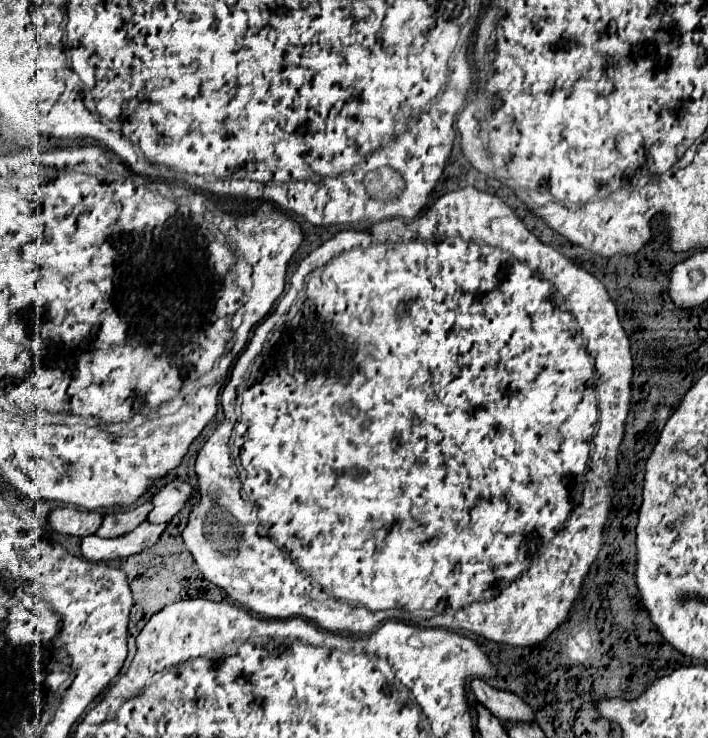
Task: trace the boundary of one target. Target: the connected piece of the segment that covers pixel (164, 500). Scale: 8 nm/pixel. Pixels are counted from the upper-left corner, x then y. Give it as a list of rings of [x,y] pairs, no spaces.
[[[171,480],[161,488],[155,488],[155,492],[149,498],[149,502],[153,504],[153,510],[149,512],[147,520],[153,524],[169,522],[183,508],[183,504],[191,494],[193,494],[191,484],[181,480]]]

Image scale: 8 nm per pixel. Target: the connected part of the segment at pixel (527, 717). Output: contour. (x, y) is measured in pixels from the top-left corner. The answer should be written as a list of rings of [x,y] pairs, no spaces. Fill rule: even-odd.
[[[483,678],[471,680],[471,692],[477,698],[477,702],[481,702],[485,708],[489,708],[493,712],[493,716],[497,716],[501,722],[507,722],[507,720],[531,722],[535,718],[531,708],[517,694],[493,688]]]

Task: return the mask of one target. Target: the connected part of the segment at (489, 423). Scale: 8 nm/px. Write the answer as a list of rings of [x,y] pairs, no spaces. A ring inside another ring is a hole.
[[[467,186],[467,188],[461,188],[461,190],[455,190],[455,192],[447,192],[447,194],[444,194],[444,195],[442,195],[442,196],[441,196],[441,197],[439,197],[439,200],[437,200],[437,202],[435,202],[435,204],[433,204],[433,206],[431,206],[431,208],[429,208],[429,210],[427,210],[427,212],[425,212],[425,214],[423,214],[423,216],[421,216],[421,218],[416,218],[416,219],[415,219],[415,220],[413,220],[413,222],[411,222],[411,223],[403,223],[403,222],[399,222],[399,226],[398,226],[398,225],[397,225],[397,219],[393,219],[393,220],[385,220],[385,221],[383,221],[383,222],[381,222],[381,224],[372,224],[372,225],[369,225],[369,227],[367,227],[367,228],[365,228],[365,230],[363,230],[363,229],[362,229],[362,230],[359,230],[359,229],[357,229],[357,228],[354,228],[354,227],[352,227],[352,228],[347,228],[347,229],[343,229],[343,230],[342,230],[342,231],[340,231],[340,232],[338,232],[338,233],[337,233],[337,236],[333,236],[333,237],[332,237],[332,238],[331,238],[331,239],[329,239],[329,240],[327,240],[327,241],[325,241],[325,242],[324,242],[324,243],[323,243],[323,244],[322,244],[322,245],[321,245],[321,246],[320,246],[320,247],[318,247],[318,248],[316,248],[316,249],[315,249],[315,250],[313,250],[313,251],[312,251],[312,252],[310,252],[310,253],[309,253],[309,254],[308,254],[308,255],[307,255],[307,256],[306,256],[306,257],[305,257],[305,258],[303,258],[303,259],[302,259],[302,260],[301,260],[301,261],[300,261],[300,262],[299,262],[299,263],[298,263],[298,266],[297,266],[297,268],[296,268],[296,270],[295,270],[295,272],[294,272],[294,273],[293,273],[293,275],[292,275],[292,277],[291,277],[291,279],[290,279],[290,284],[291,284],[291,288],[289,288],[289,292],[287,292],[287,296],[285,296],[285,298],[283,298],[283,300],[281,300],[281,302],[279,302],[279,303],[278,303],[278,304],[277,304],[277,308],[275,308],[275,312],[273,312],[273,313],[272,313],[272,314],[271,314],[271,315],[270,315],[270,316],[269,316],[269,318],[266,318],[266,320],[263,320],[263,322],[261,322],[261,324],[259,324],[259,326],[257,326],[257,330],[255,330],[255,332],[253,332],[253,338],[251,338],[251,342],[249,342],[249,346],[247,346],[247,350],[245,350],[245,352],[243,352],[243,354],[241,354],[241,356],[239,356],[239,358],[237,358],[237,362],[235,362],[235,366],[233,366],[233,370],[231,370],[231,380],[229,380],[229,382],[228,382],[228,383],[227,383],[227,385],[226,385],[226,386],[225,386],[225,387],[224,387],[224,388],[223,388],[223,392],[222,392],[222,394],[221,394],[221,397],[220,397],[220,403],[221,403],[221,406],[222,406],[222,409],[223,409],[223,412],[224,412],[224,416],[225,416],[225,418],[224,418],[224,420],[223,420],[223,423],[221,423],[221,425],[220,425],[220,426],[219,426],[219,427],[218,427],[218,428],[217,428],[217,430],[215,430],[215,434],[213,434],[213,436],[211,436],[211,438],[209,438],[209,440],[207,440],[207,442],[205,442],[205,444],[203,444],[203,448],[201,448],[201,450],[199,450],[199,454],[197,454],[197,460],[195,460],[195,474],[197,474],[197,494],[199,494],[199,498],[197,498],[197,504],[195,504],[195,506],[193,506],[193,510],[191,510],[191,512],[189,512],[189,518],[187,518],[187,526],[185,526],[185,530],[183,530],[183,534],[181,534],[181,536],[183,536],[183,542],[185,542],[185,546],[187,546],[187,550],[189,550],[189,552],[191,552],[191,554],[193,554],[193,558],[195,558],[195,562],[197,562],[197,566],[199,566],[199,570],[201,570],[201,574],[203,574],[203,576],[205,576],[205,578],[207,578],[207,580],[209,580],[209,582],[213,582],[213,584],[215,584],[215,586],[219,586],[219,588],[223,588],[223,590],[225,590],[225,592],[227,592],[227,594],[229,594],[229,596],[231,596],[231,598],[233,598],[233,600],[235,600],[235,602],[239,602],[239,604],[241,604],[241,606],[243,606],[243,608],[247,608],[247,610],[251,610],[251,612],[253,612],[253,614],[259,614],[259,616],[261,616],[261,618],[291,618],[291,616],[299,616],[299,618],[307,618],[307,620],[313,620],[313,622],[315,622],[315,624],[317,624],[317,626],[321,626],[321,628],[323,628],[323,630],[329,630],[329,632],[339,632],[339,634],[353,634],[353,636],[359,636],[359,634],[369,634],[369,632],[373,632],[373,630],[375,630],[375,628],[377,628],[377,626],[379,626],[379,624],[381,624],[381,622],[383,622],[383,620],[407,620],[407,622],[409,622],[409,624],[413,624],[413,626],[421,626],[421,628],[445,628],[445,630],[453,630],[453,628],[465,628],[465,630],[471,630],[471,632],[475,632],[475,634],[479,634],[479,636],[483,636],[483,638],[487,638],[487,640],[493,640],[493,642],[503,642],[503,644],[509,644],[509,646],[535,646],[535,644],[541,644],[541,642],[543,642],[543,640],[545,640],[545,638],[547,638],[547,636],[549,636],[549,634],[551,634],[551,632],[555,632],[555,630],[557,630],[557,628],[559,628],[559,626],[561,626],[561,624],[563,624],[563,622],[567,622],[567,618],[569,618],[569,612],[571,612],[571,610],[573,610],[573,604],[575,604],[575,602],[577,602],[577,598],[579,598],[579,594],[581,594],[581,588],[583,588],[583,582],[585,582],[585,578],[587,578],[587,576],[589,576],[589,572],[591,572],[591,566],[593,566],[593,564],[595,564],[595,560],[597,560],[597,556],[599,556],[599,552],[601,552],[601,546],[603,546],[603,528],[605,528],[605,524],[607,524],[607,520],[609,520],[609,516],[611,516],[611,510],[613,510],[613,496],[615,496],[615,488],[613,488],[613,480],[615,480],[615,476],[617,476],[617,454],[619,454],[619,446],[621,446],[621,442],[623,442],[623,436],[625,436],[625,422],[627,422],[627,414],[629,414],[629,408],[631,408],[631,378],[633,378],[633,358],[631,358],[631,350],[629,350],[629,338],[627,338],[627,334],[625,334],[625,330],[623,330],[623,326],[621,326],[621,322],[619,322],[619,318],[617,318],[617,310],[615,310],[615,304],[613,304],[613,300],[611,300],[611,298],[609,298],[609,294],[607,294],[607,290],[605,290],[605,286],[603,286],[603,284],[601,284],[601,282],[599,282],[599,280],[597,280],[597,278],[595,278],[595,276],[591,276],[591,274],[589,274],[589,272],[585,272],[585,270],[583,270],[583,268],[579,268],[579,266],[575,266],[575,264],[573,264],[573,262],[571,262],[571,260],[569,260],[569,258],[565,258],[565,256],[563,256],[563,254],[561,254],[561,252],[557,252],[557,250],[555,250],[555,248],[551,248],[551,246],[547,246],[547,244],[543,244],[543,242],[541,242],[541,240],[539,240],[539,238],[537,238],[537,236],[535,236],[535,234],[533,234],[533,232],[529,232],[529,230],[527,230],[527,228],[525,228],[525,224],[523,224],[523,220],[521,220],[521,218],[519,218],[519,216],[517,216],[517,214],[515,214],[515,212],[513,212],[513,210],[511,210],[511,208],[509,208],[509,206],[507,206],[507,204],[505,204],[505,202],[503,202],[503,200],[501,200],[501,198],[497,198],[497,196],[491,196],[491,194],[487,194],[487,192],[481,192],[481,190],[477,190],[477,188],[471,188],[471,186]],[[589,444],[591,444],[591,450],[593,450],[593,452],[591,452],[591,468],[589,468],[589,474],[587,474],[587,478],[585,478],[585,468],[587,468],[587,458],[589,458]],[[565,522],[567,522],[567,534],[565,534],[565,536],[563,536],[563,538],[555,538],[555,536],[557,536],[557,534],[559,534],[559,532],[561,532],[561,530],[563,530],[563,526],[565,526]]]

